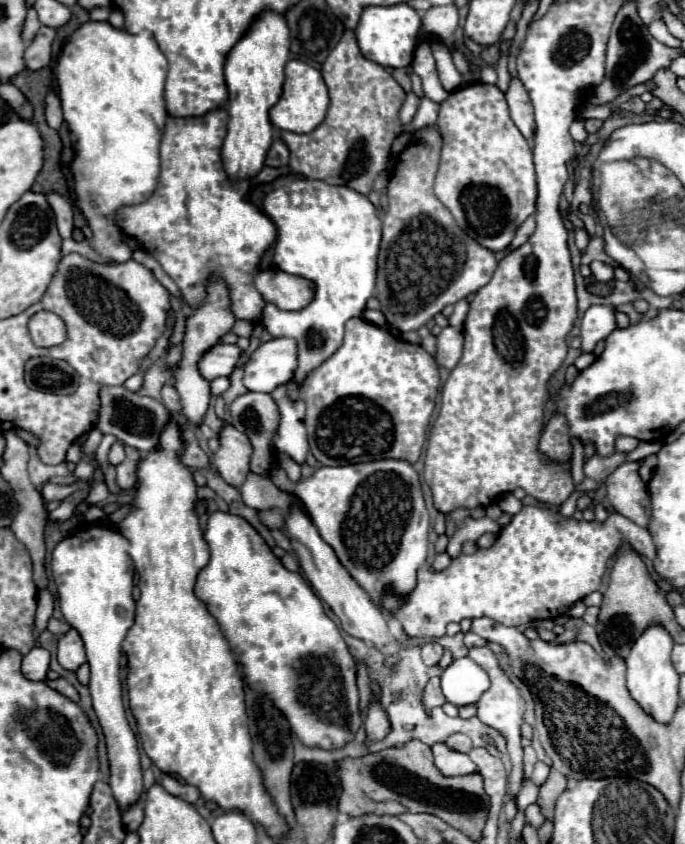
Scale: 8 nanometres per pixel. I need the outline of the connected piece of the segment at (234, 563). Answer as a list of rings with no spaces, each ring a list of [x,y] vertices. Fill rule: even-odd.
[[[214,512],[214,514],[210,514],[208,528],[204,532],[204,538],[206,538],[208,546],[210,546],[210,562],[200,570],[198,580],[196,580],[196,586],[194,586],[194,594],[198,596],[198,600],[204,602],[204,606],[208,608],[208,612],[216,618],[222,636],[226,638],[232,654],[236,656],[236,662],[238,662],[238,668],[242,672],[244,682],[248,686],[254,686],[254,690],[262,690],[262,694],[266,694],[266,698],[270,698],[274,702],[274,706],[286,716],[286,720],[290,722],[292,732],[296,734],[296,738],[304,746],[322,748],[322,750],[338,750],[338,748],[346,746],[354,738],[354,734],[358,732],[358,728],[362,726],[360,708],[358,708],[358,688],[356,688],[356,664],[354,664],[354,658],[352,658],[352,654],[350,654],[344,638],[340,636],[336,624],[324,614],[324,608],[322,608],[320,598],[312,592],[310,584],[302,578],[300,572],[290,572],[290,570],[286,570],[282,566],[282,562],[272,554],[272,550],[264,542],[264,538],[244,518],[234,516],[234,514],[226,514],[226,512]]]

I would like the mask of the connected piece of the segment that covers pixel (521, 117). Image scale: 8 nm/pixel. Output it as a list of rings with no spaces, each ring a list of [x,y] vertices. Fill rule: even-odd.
[[[518,78],[510,80],[510,86],[506,90],[506,102],[510,106],[510,116],[524,138],[534,138],[534,110],[530,106],[530,98],[526,94],[526,88]]]

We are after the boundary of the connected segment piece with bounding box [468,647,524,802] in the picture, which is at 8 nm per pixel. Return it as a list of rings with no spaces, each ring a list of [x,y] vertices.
[[[473,647],[469,649],[468,655],[474,662],[478,662],[478,666],[482,666],[488,672],[488,676],[492,680],[490,690],[484,692],[482,698],[478,700],[478,704],[476,704],[478,706],[478,718],[484,724],[500,730],[508,740],[508,752],[510,752],[510,760],[512,760],[512,774],[508,778],[508,798],[512,798],[516,802],[518,792],[520,792],[520,788],[524,784],[524,762],[522,762],[524,752],[522,752],[522,746],[520,746],[520,724],[524,722],[524,718],[522,718],[522,714],[524,714],[524,698],[520,696],[520,690],[506,678],[506,674],[498,666],[498,660],[496,660],[492,650],[488,650],[487,647]]]

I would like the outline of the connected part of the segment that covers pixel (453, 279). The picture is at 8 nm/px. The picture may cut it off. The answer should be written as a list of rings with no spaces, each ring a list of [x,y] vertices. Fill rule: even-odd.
[[[418,130],[414,134],[414,142],[400,154],[398,166],[392,174],[388,188],[390,206],[384,216],[384,242],[380,244],[380,254],[378,254],[378,280],[374,296],[380,302],[380,312],[384,314],[386,322],[400,332],[410,332],[426,326],[444,306],[456,304],[458,300],[486,286],[496,270],[494,252],[482,248],[478,242],[468,238],[458,228],[446,206],[442,206],[434,196],[432,184],[438,170],[440,148],[442,148],[442,138],[436,130],[426,130],[426,132]]]

